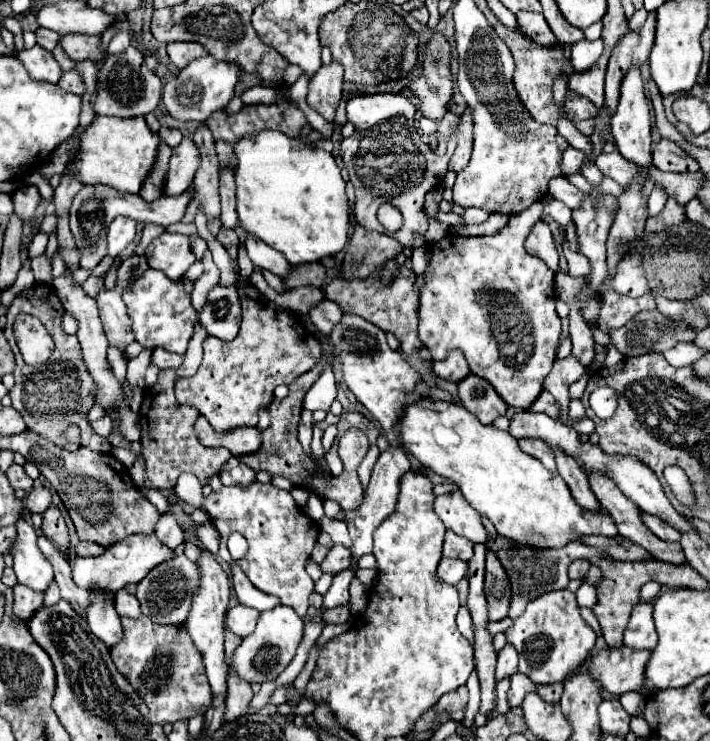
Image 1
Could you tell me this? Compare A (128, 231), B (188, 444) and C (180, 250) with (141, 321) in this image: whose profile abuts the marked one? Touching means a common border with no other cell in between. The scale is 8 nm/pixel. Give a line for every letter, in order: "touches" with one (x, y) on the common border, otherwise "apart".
A: apart
B: touches (190, 339)
C: touches (164, 273)

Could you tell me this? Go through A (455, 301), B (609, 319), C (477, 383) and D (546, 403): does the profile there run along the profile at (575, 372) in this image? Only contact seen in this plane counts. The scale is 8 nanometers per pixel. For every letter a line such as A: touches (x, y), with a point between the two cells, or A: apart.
A: touches (548, 373)
B: apart
C: apart
D: touches (554, 399)

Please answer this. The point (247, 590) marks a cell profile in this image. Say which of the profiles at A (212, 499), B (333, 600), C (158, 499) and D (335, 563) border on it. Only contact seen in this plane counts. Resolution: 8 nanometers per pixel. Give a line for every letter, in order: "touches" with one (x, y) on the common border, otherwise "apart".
A: touches (255, 586)
B: apart
C: apart
D: apart

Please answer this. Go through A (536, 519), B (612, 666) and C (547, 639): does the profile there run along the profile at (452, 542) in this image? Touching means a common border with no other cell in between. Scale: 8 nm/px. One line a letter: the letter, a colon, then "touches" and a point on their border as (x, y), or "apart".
A: apart
B: apart
C: apart

